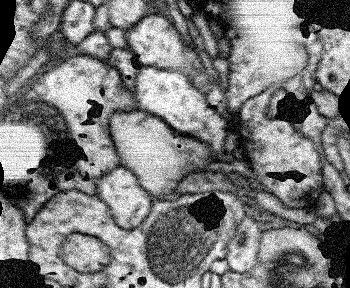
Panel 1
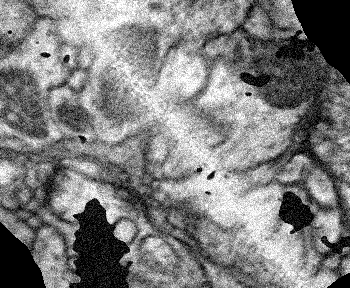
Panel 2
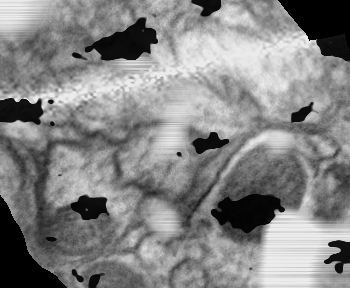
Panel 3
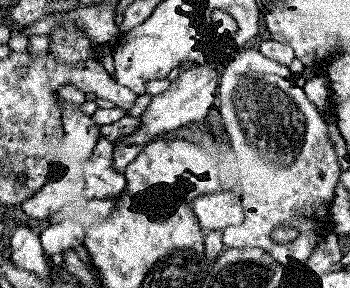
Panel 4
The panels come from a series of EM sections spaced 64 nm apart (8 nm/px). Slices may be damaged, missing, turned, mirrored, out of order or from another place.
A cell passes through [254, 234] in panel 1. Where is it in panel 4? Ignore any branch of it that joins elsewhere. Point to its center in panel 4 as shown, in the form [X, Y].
[283, 54]

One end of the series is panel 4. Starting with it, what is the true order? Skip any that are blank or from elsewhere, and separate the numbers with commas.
4, 3, 1, 2

